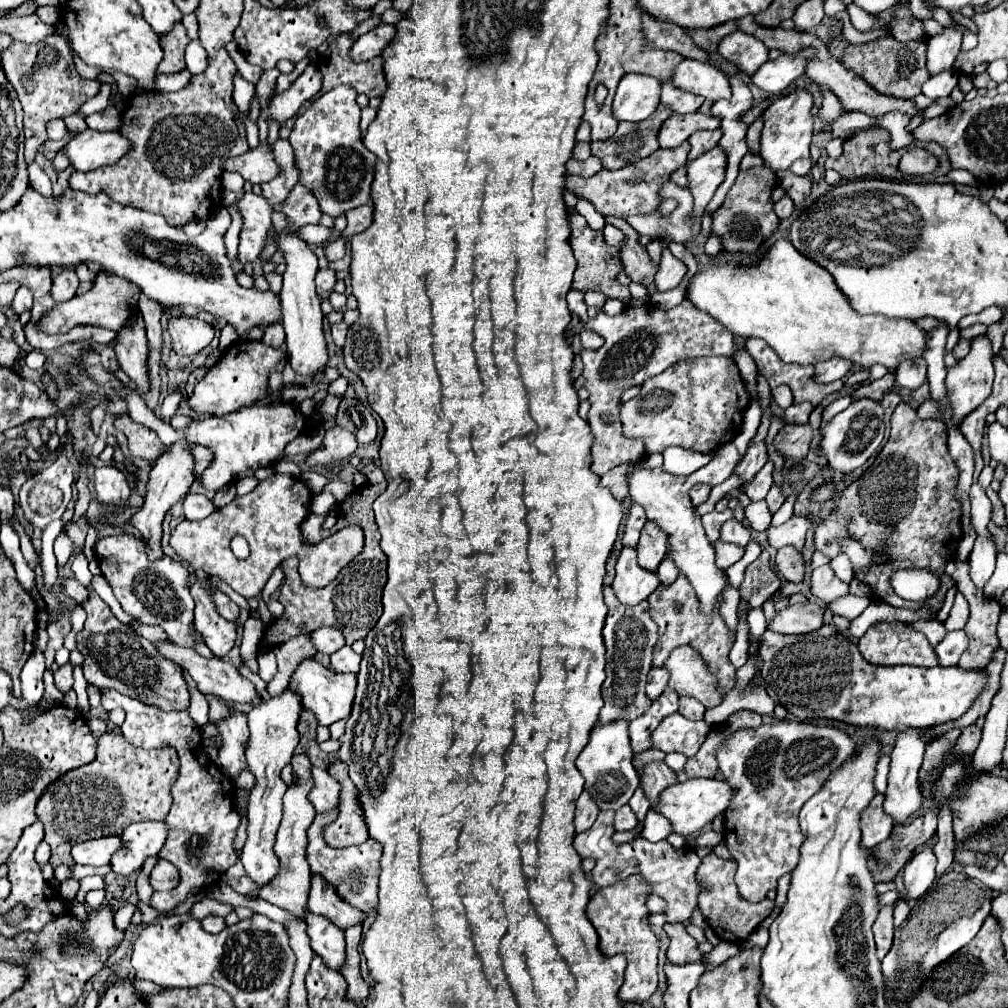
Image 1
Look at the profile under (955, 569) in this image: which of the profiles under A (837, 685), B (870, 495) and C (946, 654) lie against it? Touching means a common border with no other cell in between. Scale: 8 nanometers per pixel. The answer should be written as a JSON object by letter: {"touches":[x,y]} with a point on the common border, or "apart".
{"A":{"touches":[970,669]},"B":{"touches":[946,573]},"C":{"touches":[966,647]}}

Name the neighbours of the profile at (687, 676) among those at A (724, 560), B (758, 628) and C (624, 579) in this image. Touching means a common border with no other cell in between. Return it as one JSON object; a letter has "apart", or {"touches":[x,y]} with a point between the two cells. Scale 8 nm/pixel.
{"A":"apart","B":"apart","C":"apart"}

